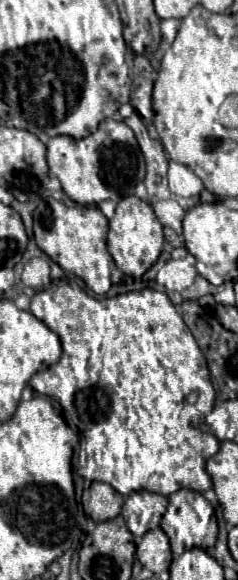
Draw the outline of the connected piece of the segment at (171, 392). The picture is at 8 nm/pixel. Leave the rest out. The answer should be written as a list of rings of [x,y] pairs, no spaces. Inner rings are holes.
[[[57,280],[51,284],[51,288],[47,290],[41,290],[33,296],[31,300],[31,314],[37,316],[39,320],[43,320],[59,338],[61,338],[61,346],[63,346],[63,354],[61,354],[61,360],[53,366],[49,366],[47,370],[43,372],[37,372],[29,386],[39,392],[39,394],[45,394],[45,396],[53,396],[62,409],[67,412],[67,416],[77,416],[81,422],[87,424],[87,430],[85,430],[80,436],[80,454],[77,467],[77,473],[87,480],[99,480],[99,482],[107,482],[111,484],[119,494],[127,496],[129,492],[135,492],[135,490],[149,490],[149,492],[155,492],[155,494],[163,494],[163,496],[169,496],[181,488],[189,488],[189,490],[197,490],[197,492],[205,492],[213,486],[211,482],[211,476],[207,474],[205,470],[205,462],[219,452],[219,442],[213,434],[205,434],[199,424],[201,420],[205,418],[205,414],[209,414],[213,410],[213,404],[215,404],[215,390],[211,386],[211,380],[209,380],[209,368],[207,368],[207,362],[205,362],[205,356],[201,354],[193,334],[189,332],[189,328],[185,326],[183,318],[179,316],[179,312],[175,310],[175,306],[171,304],[169,296],[165,292],[157,292],[157,290],[151,290],[151,288],[145,288],[141,292],[129,292],[129,294],[123,294],[115,296],[115,298],[93,298],[89,296],[85,290],[81,290],[77,284],[69,284],[65,280]],[[195,394],[195,400],[191,400],[189,396]]]

